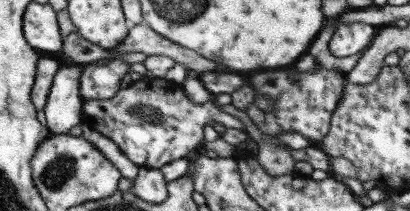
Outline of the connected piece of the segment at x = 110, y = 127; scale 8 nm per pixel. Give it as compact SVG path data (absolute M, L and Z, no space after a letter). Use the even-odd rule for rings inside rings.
M145 75L134 81L128 88L119 89L117 95L111 99L82 100L82 122L97 132L107 135L107 138L113 140L125 156L139 167L160 169L175 160L184 159L185 156L189 155L189 152L204 142L203 129L211 121L221 124L226 129L234 128L245 131L245 126L241 121L231 114L225 114L216 105L215 101L203 103L203 105L191 103L181 85L164 79L164 77Z

